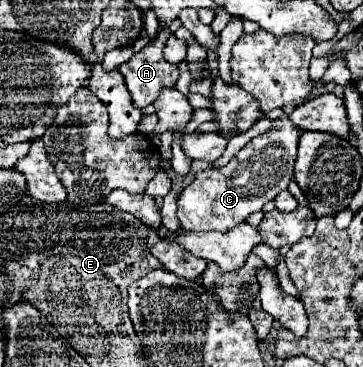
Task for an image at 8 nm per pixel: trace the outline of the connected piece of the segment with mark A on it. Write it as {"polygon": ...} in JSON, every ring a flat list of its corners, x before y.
{"polygon":[[169,29,159,31,153,43,149,43,145,49,135,53,127,63,119,67,125,77,125,85,133,97,133,105,137,109,155,103,161,89,175,87,179,79,179,67,171,65,163,57,163,47,169,37]]}

